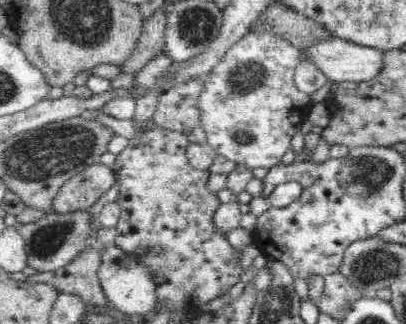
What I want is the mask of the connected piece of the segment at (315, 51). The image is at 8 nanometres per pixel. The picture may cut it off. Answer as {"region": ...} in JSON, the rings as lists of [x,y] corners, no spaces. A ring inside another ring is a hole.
{"region":[[[336,35],[332,40],[320,41],[313,44],[306,52],[302,51],[301,61],[310,60],[325,77],[339,82],[362,82],[375,79],[384,66],[386,51],[357,45],[356,43],[338,38]]]}

